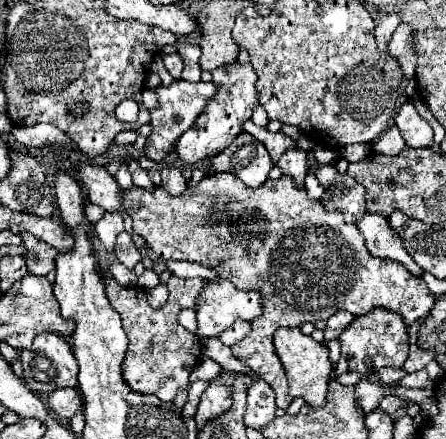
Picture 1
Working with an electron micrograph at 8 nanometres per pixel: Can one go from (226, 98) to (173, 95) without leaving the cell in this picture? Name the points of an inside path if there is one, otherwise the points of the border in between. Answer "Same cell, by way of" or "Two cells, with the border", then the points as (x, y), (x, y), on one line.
Two cells, with the border (176, 144), (179, 137), (189, 127), (195, 125), (197, 117), (203, 113), (207, 103), (210, 103), (211, 99), (215, 97), (218, 88), (212, 81)

